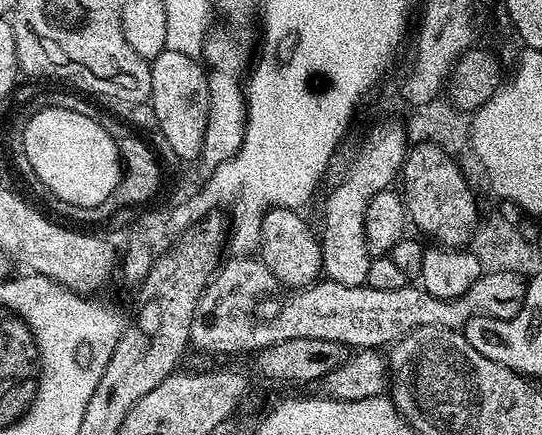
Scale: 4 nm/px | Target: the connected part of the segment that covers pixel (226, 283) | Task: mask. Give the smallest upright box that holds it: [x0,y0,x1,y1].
[189,256,526,354]

